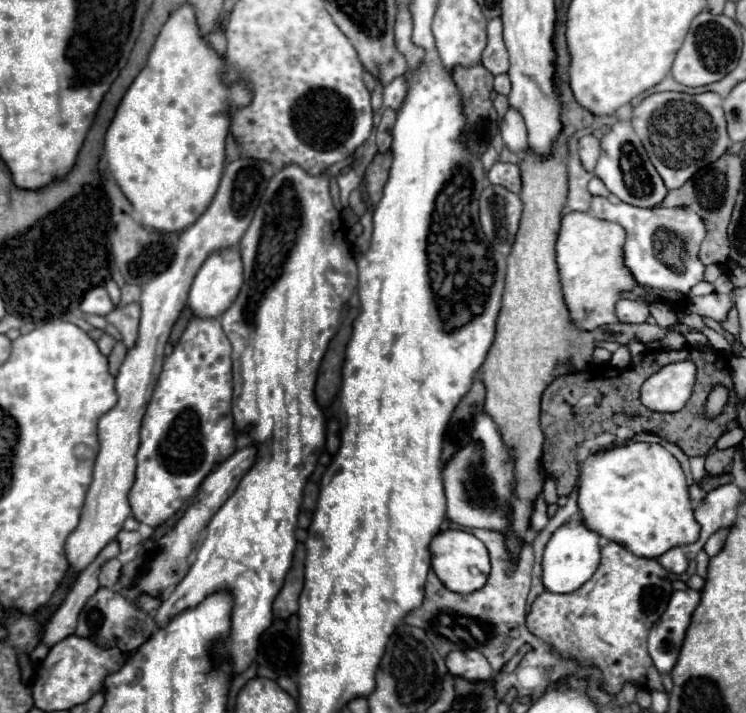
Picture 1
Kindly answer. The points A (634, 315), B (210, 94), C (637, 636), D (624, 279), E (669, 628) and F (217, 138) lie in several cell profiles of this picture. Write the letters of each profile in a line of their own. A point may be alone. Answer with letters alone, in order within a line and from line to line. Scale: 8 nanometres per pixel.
A
B F
C
D
E

